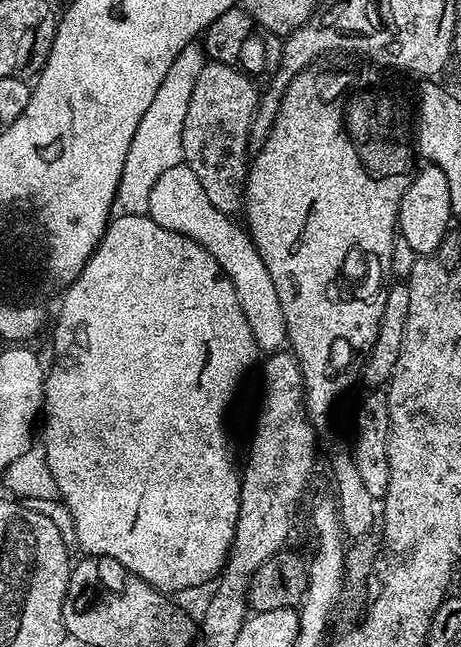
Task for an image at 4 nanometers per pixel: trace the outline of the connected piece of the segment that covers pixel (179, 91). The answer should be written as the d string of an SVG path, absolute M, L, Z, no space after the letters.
M199 43L187 44L174 58L166 78L162 78L162 86L158 86L158 94L154 94L154 102L142 114L142 122L138 122L138 130L134 130L134 142L130 142L130 154L126 154L126 166L122 170L120 185L116 191L116 204L125 216L146 216L150 190L164 170L184 163L182 150L182 122L186 118L186 110L190 106L190 94L194 90L194 82L198 74L202 74L206 63L206 53Z

